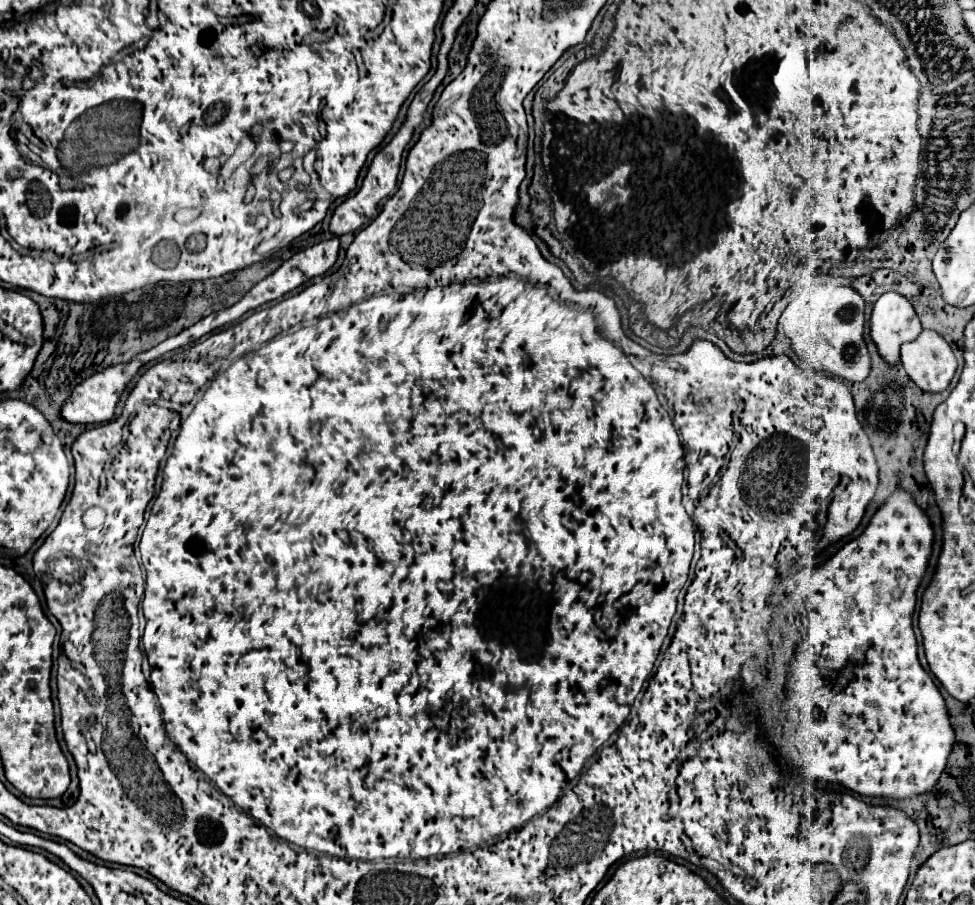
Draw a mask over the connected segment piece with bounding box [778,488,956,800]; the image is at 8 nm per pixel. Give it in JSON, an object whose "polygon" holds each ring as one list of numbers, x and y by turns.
{"polygon":[[894,490,874,512,866,530,824,562,826,582,822,586,828,592,828,618,820,622,820,634,812,624,806,626,788,664,788,678,806,678,806,670,820,670,820,690,824,692,814,698,820,716,812,720,810,726,796,728,800,734,798,738,794,736,792,742,784,738,786,742,782,740,778,744,788,750,790,764,810,780,818,784,842,784,866,798,902,800,932,790,956,742,946,702,918,662,918,642,912,630,916,590,932,556,934,528,914,498,904,500,904,492,908,490]]}

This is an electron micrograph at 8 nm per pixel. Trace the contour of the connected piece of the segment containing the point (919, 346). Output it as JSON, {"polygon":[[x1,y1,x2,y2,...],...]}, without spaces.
{"polygon":[[922,330,916,340,904,342,900,358,908,376,926,392,946,390,958,366,952,346,932,330]]}

